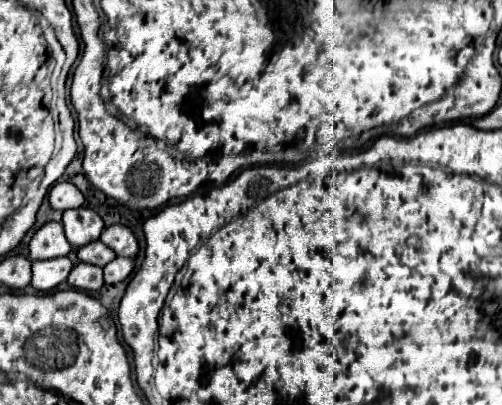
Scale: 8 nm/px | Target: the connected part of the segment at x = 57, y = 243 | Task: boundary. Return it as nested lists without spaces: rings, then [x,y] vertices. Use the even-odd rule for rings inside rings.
[[[48,222],[40,230],[34,232],[30,240],[30,258],[32,260],[46,260],[68,256],[72,244],[64,236],[64,228],[60,222]]]

